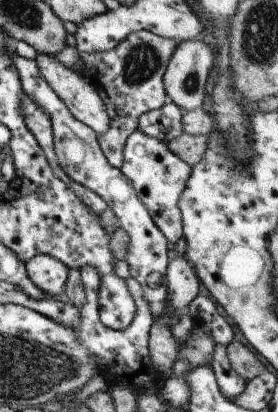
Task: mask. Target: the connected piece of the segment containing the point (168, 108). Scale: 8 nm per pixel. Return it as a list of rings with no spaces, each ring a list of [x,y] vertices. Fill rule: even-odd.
[[[168,101],[160,109],[155,109],[140,116],[138,128],[147,135],[157,137],[163,142],[183,134],[183,110]]]

